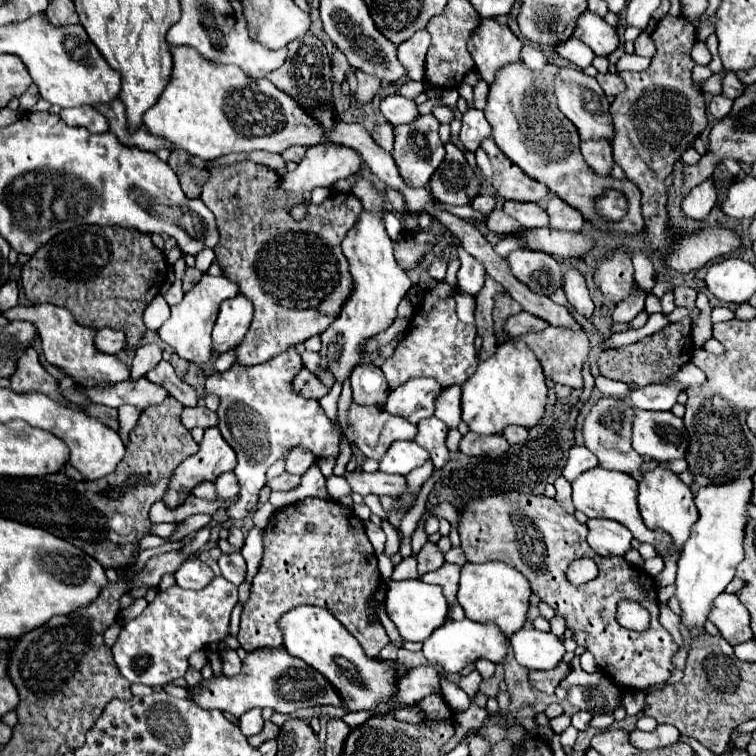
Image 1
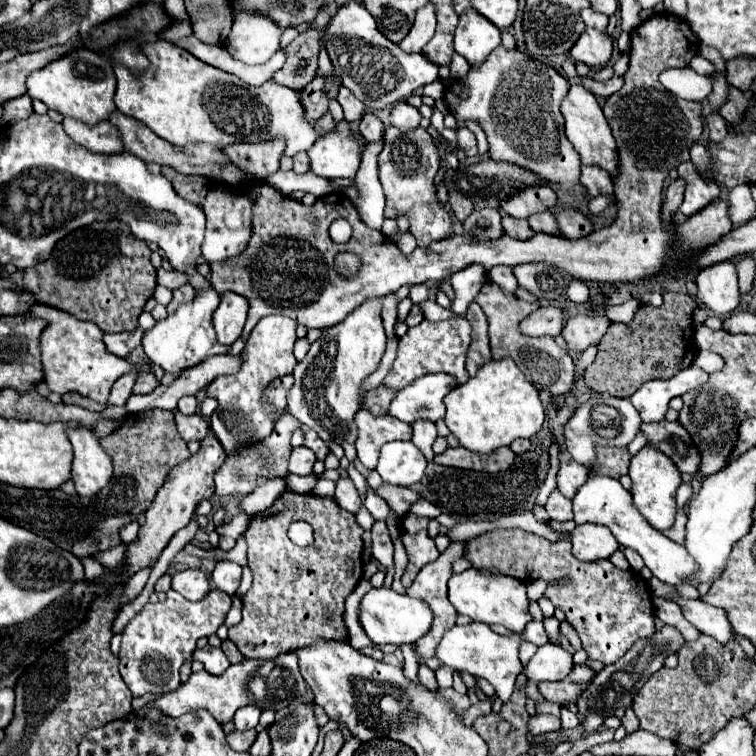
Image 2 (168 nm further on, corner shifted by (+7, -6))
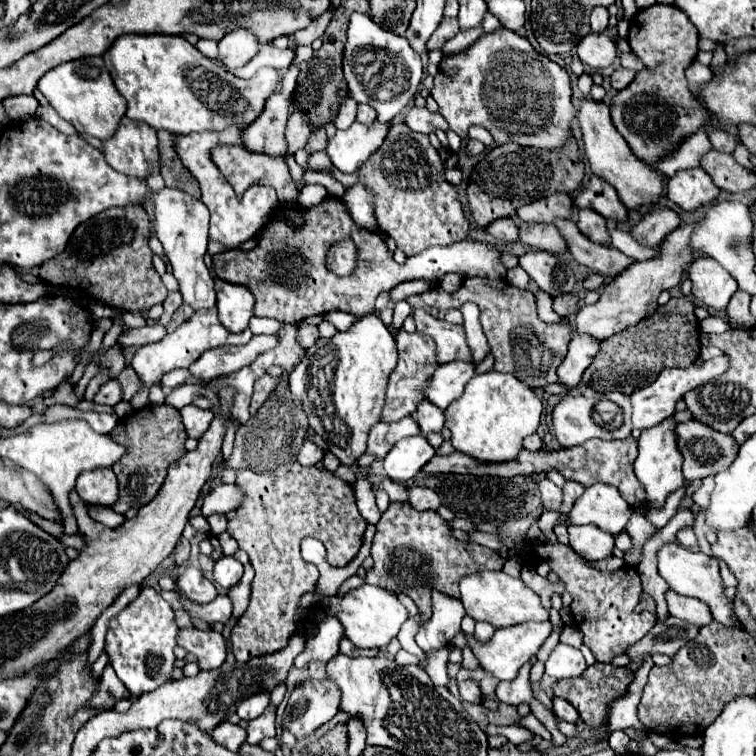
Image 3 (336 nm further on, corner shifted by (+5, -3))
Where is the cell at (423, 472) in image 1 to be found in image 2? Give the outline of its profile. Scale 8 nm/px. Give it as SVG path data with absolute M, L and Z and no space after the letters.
M419 498L419 500L417 500L417 504L413 502L409 512L411 512L411 514L415 514L415 516L423 516L423 518L429 519L436 519L441 514L437 506L431 504L431 502L427 502L427 500L423 500L423 498Z

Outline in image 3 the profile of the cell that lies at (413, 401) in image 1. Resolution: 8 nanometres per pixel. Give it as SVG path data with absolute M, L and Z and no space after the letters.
M469 361L445 363L435 371L431 385L425 389L425 399L429 399L441 409L447 409L451 401L463 395L463 389L473 375L475 375L475 365Z

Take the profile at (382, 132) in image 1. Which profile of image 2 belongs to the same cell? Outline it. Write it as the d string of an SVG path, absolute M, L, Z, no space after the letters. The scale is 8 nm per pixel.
M365 112L365 116L359 122L359 132L367 142L379 142L385 132L385 124L371 112Z

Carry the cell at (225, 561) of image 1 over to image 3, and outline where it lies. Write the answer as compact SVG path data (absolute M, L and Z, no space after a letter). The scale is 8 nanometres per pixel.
M221 557L217 563L215 563L215 569L213 569L213 577L215 581L225 587L225 589L231 589L235 583L239 583L239 579L243 577L243 565L235 559L235 557Z

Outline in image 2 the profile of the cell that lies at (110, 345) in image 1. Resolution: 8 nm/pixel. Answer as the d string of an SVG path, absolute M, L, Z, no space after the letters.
M137 328L133 332L119 332L119 334L105 334L103 342L107 350L119 358L125 358L137 344L141 344L143 330Z

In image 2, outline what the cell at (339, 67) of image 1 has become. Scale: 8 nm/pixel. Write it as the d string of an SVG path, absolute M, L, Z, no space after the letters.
M317 76L309 84L309 90L301 92L301 104L305 106L309 120L319 120L327 112L329 98L325 94L325 78L323 76Z

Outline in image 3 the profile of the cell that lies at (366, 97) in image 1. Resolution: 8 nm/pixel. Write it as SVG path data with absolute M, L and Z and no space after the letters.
M347 97L347 99L341 103L339 115L337 115L337 119L335 119L335 127L337 127L337 129L347 129L347 127L351 127L351 123L355 121L355 117L357 117L357 103L355 103L351 97Z

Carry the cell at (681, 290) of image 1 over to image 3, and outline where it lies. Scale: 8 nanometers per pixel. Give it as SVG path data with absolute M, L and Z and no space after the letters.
M687 297L669 299L667 305L659 305L653 315L605 339L599 343L599 353L593 357L593 363L583 373L583 385L591 387L597 393L619 391L631 395L637 389L647 387L657 379L665 367L689 367L699 357L699 321L693 313L695 305Z

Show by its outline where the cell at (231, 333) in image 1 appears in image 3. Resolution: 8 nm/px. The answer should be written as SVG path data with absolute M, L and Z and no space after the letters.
M215 279L215 291L217 291L217 309L221 323L231 333L247 329L255 305L255 297L251 295L251 291L245 285L233 285L223 279Z

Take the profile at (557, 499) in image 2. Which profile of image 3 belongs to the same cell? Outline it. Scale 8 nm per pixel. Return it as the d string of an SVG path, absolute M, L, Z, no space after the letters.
M547 477L541 479L539 493L541 493L545 509L549 509L549 511L557 511L559 509L559 505L561 505L561 489L553 481L549 481Z

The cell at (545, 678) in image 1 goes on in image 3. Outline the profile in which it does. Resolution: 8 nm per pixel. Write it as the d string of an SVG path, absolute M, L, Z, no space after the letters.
M595 663L595 665L587 667L587 671L581 677L557 681L557 685L553 687L553 693L557 697L567 699L579 711L579 717L589 727L601 727L607 723L609 705L627 693L627 687L631 685L633 679L635 679L635 675L627 667L615 667L611 663Z

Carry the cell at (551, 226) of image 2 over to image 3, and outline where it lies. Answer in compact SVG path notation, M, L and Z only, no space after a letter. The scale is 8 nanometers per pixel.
M557 219L553 225L561 231L563 239L567 241L567 247L569 247L569 253L573 255L573 259L577 263L601 273L601 275L617 277L629 265L637 263L635 259L623 255L615 247L607 247L607 245L599 245L599 243L589 241L587 237L583 237L577 231L577 225L569 219Z

